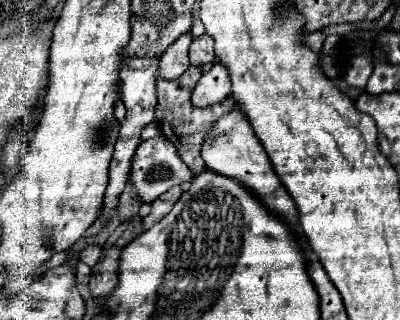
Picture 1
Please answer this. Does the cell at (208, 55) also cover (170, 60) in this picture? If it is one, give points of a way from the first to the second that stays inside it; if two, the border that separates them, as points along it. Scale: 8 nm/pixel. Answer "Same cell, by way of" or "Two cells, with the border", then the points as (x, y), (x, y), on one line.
Two cells, with the border (191, 65), (189, 61), (189, 47), (192, 43), (194, 36)

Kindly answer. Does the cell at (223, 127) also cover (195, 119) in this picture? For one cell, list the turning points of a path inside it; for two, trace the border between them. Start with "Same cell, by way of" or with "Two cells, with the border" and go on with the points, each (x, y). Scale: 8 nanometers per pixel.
Two cells, with the border (205, 167), (205, 162), (200, 154), (201, 143), (209, 132), (209, 127), (212, 127), (212, 124), (228, 112), (229, 109), (234, 109), (235, 103)

